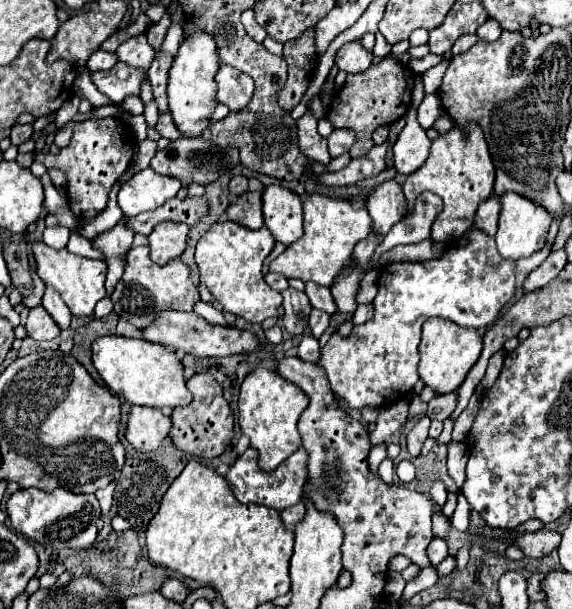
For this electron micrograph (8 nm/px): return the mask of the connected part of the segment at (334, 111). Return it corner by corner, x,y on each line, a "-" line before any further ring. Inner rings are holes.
387,56
379,64
373,64
371,68
367,68
367,72
347,74
345,86
335,94
335,98
329,104
327,118
335,128
355,130
357,140
351,148
353,158
365,156
373,148
371,132
377,126
391,124
397,118
405,116
411,104
411,90
413,90
413,72
409,68
403,68
393,56
-
397,72
403,72
403,74
397,74

